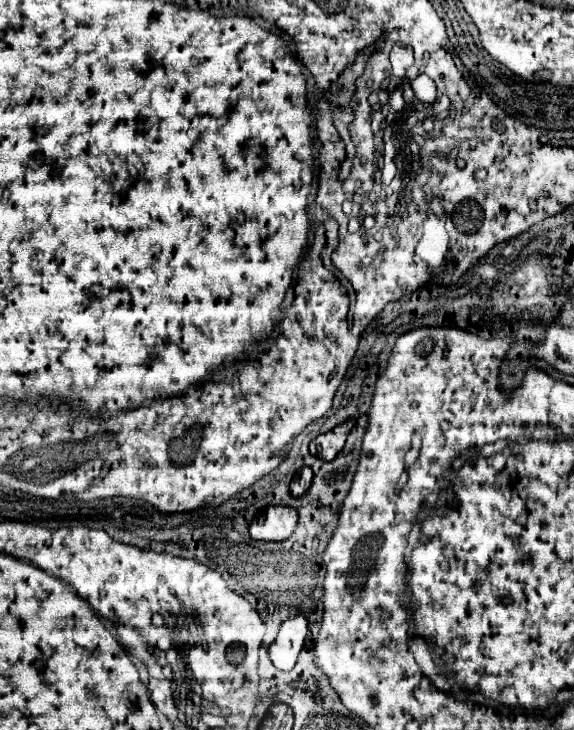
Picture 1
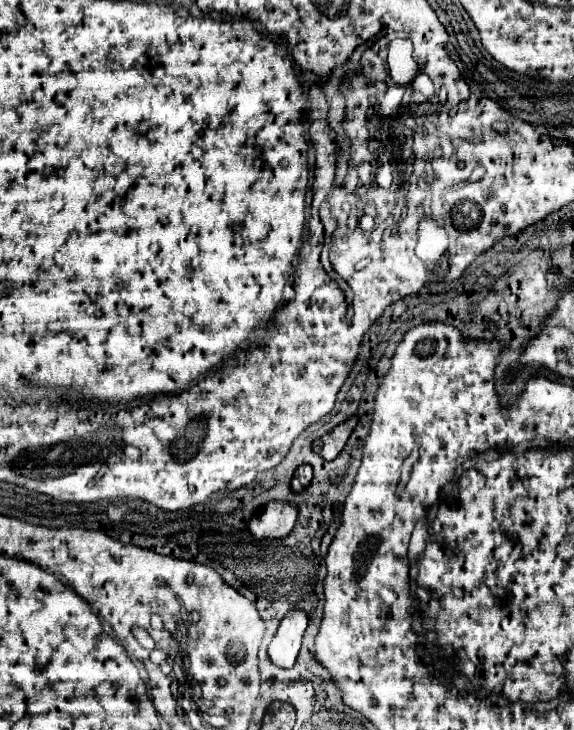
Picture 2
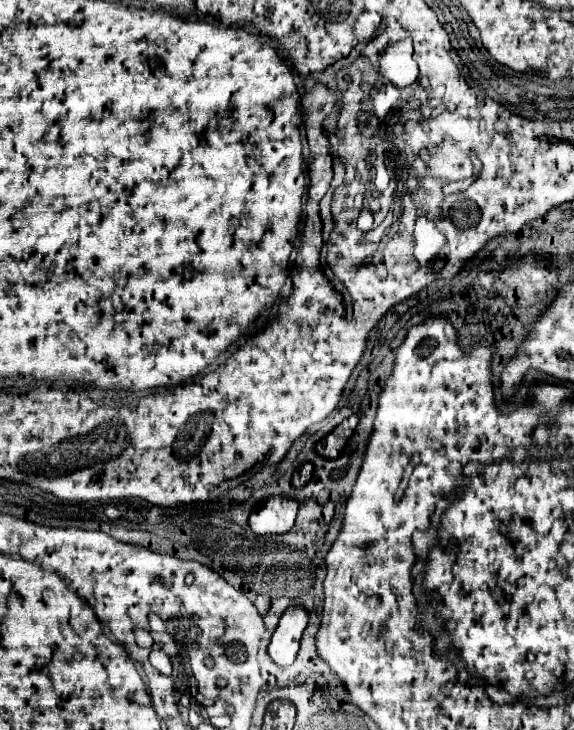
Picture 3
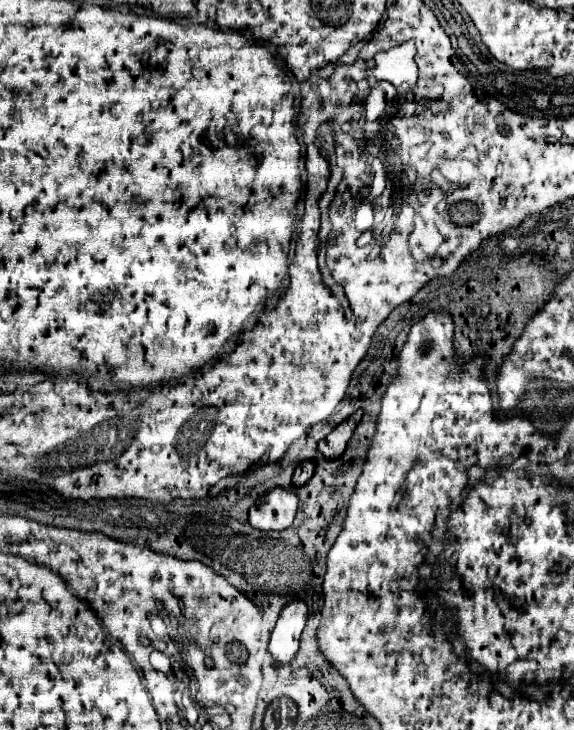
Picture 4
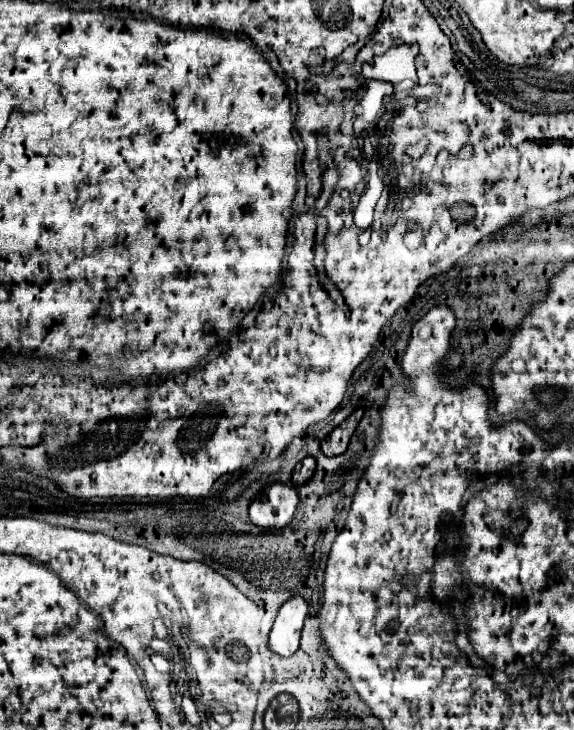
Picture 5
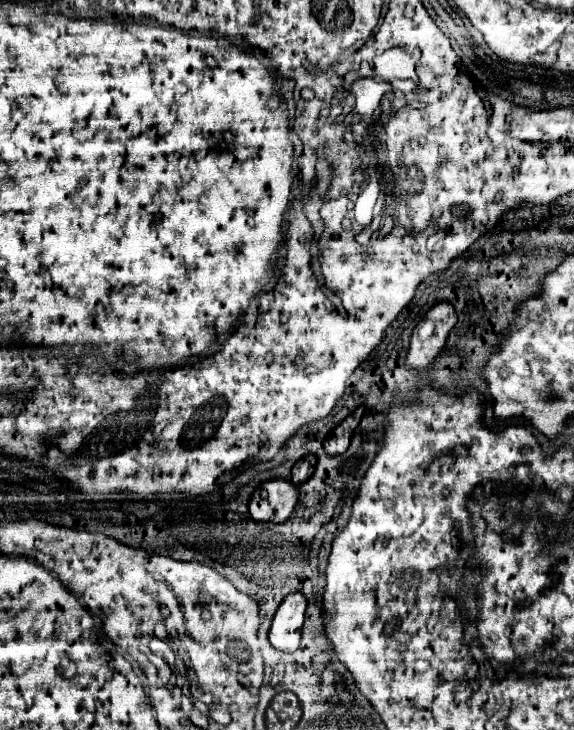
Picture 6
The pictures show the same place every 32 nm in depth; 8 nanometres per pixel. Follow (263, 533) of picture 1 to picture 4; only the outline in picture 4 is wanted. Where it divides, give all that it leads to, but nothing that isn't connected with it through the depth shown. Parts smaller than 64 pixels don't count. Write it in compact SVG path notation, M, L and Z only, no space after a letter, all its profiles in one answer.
M272 490L250 508L250 526L260 532L282 532L292 526L298 498L288 490Z

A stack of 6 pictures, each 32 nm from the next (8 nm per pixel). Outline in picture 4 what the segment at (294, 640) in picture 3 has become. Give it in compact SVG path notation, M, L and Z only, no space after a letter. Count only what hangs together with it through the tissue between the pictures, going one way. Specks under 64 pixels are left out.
M294 600L290 602L282 612L276 622L276 628L270 636L270 654L278 664L288 664L292 662L294 654L298 652L300 644L300 634L304 630L304 624L308 620L308 608L304 602Z

